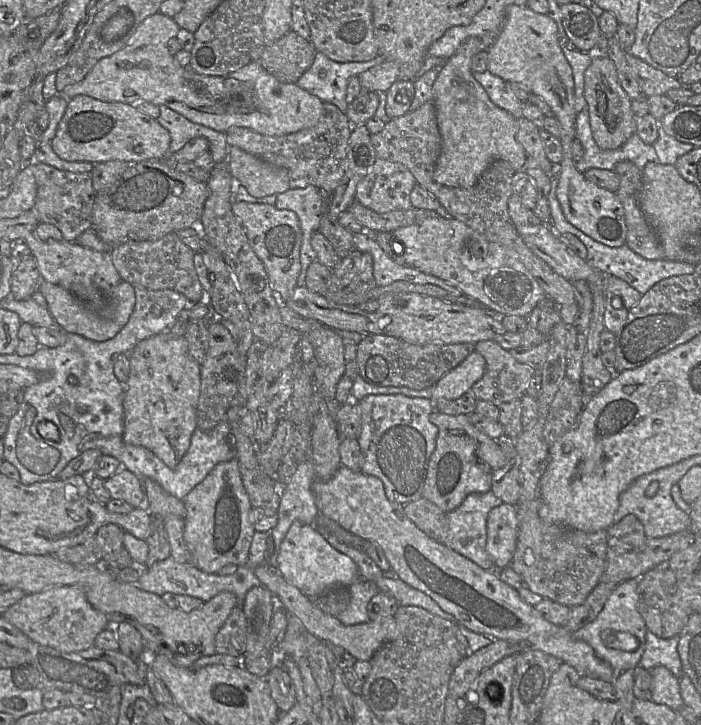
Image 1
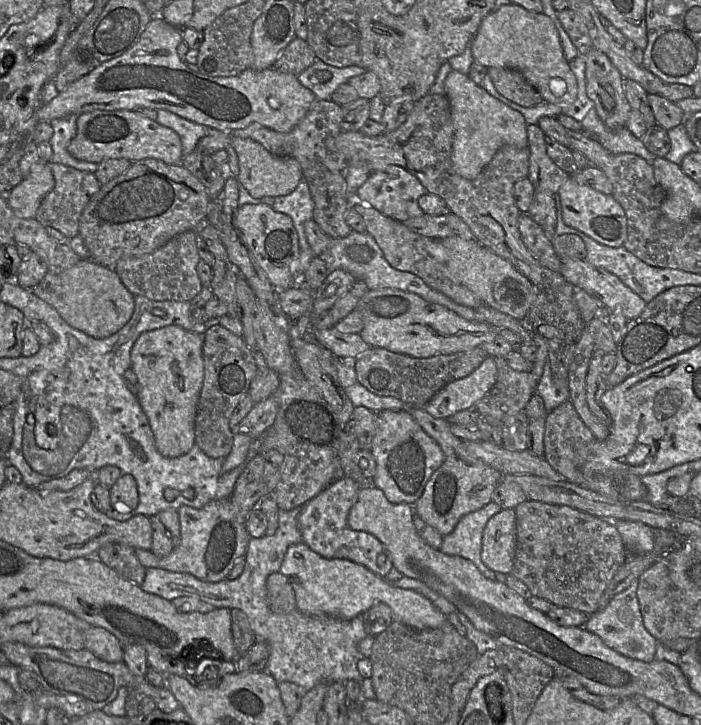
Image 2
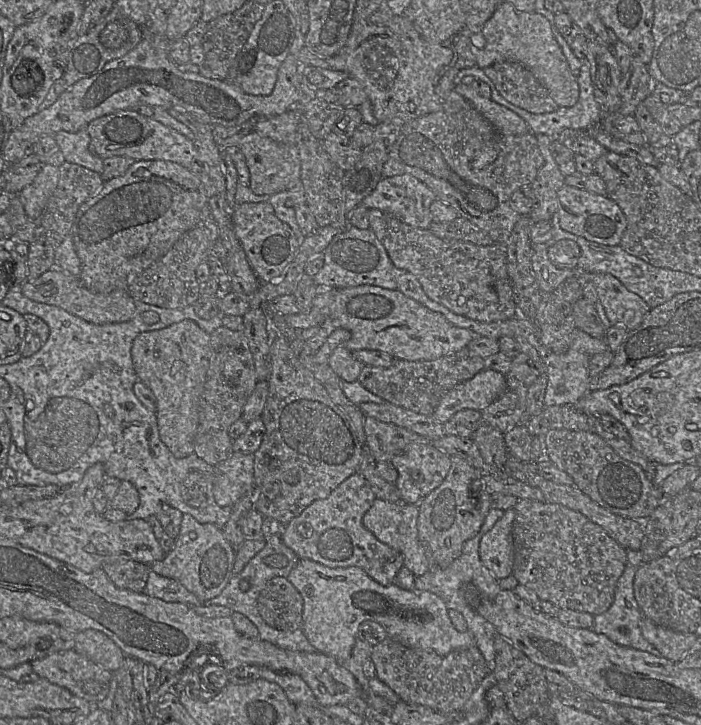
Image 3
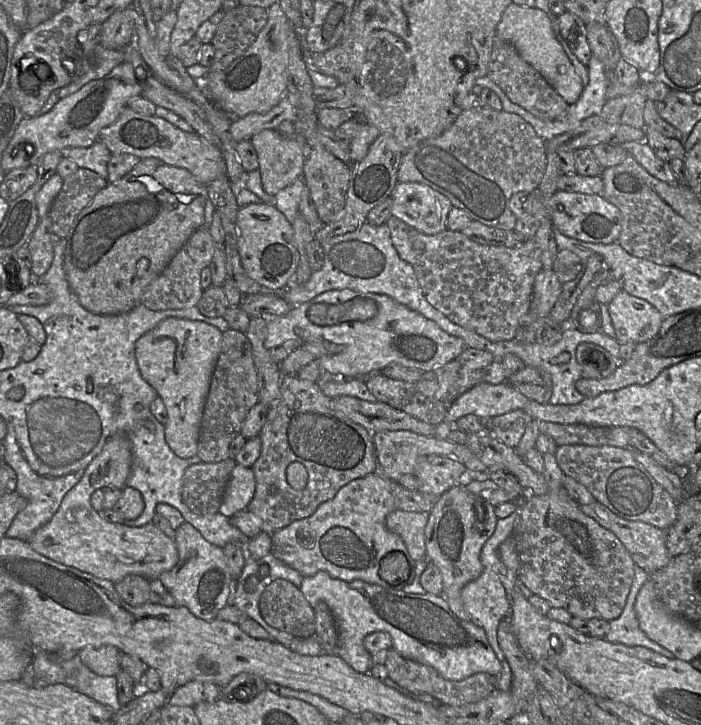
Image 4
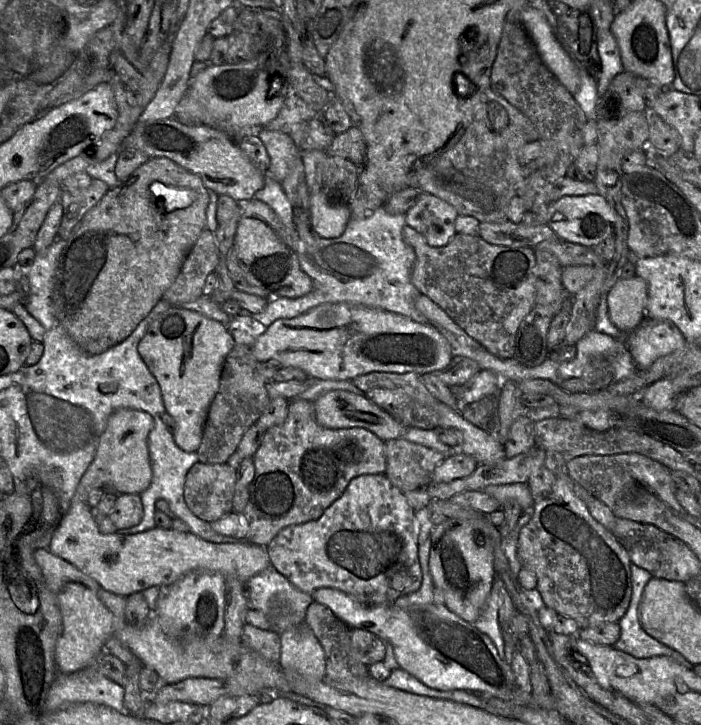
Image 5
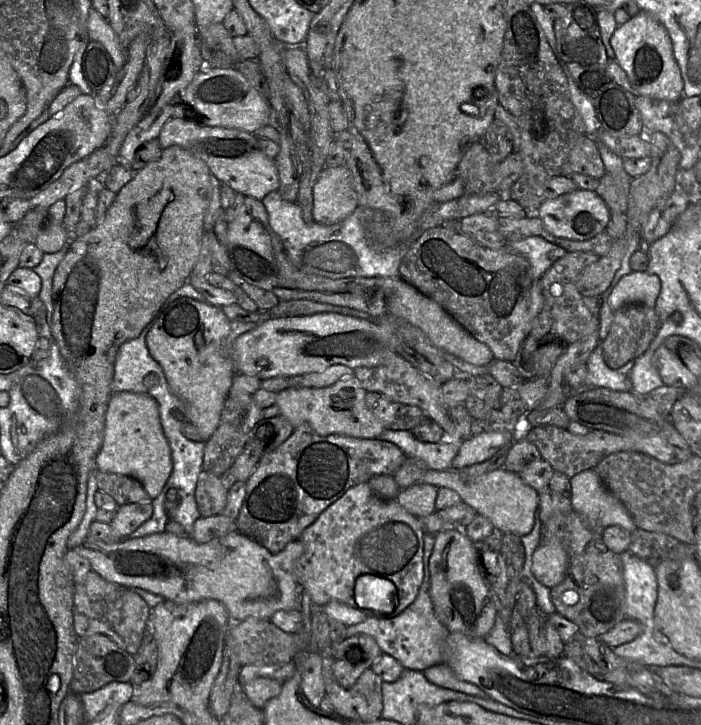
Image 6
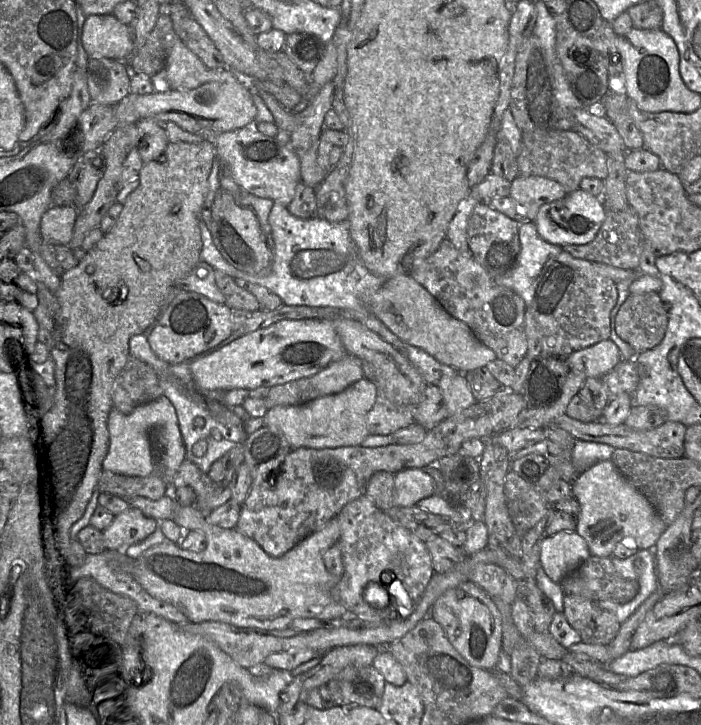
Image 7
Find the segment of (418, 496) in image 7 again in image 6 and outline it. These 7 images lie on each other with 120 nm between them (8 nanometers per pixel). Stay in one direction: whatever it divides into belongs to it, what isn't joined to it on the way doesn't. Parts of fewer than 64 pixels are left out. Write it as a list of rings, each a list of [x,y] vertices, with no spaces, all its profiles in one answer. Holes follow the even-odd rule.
[[[505,468],[483,474],[473,481],[463,479],[456,470],[428,469],[417,483],[456,491],[463,502],[474,508],[478,515],[488,518],[501,533],[510,532],[522,537],[534,527],[535,512],[539,508],[538,492],[524,482],[518,474],[509,472]]]

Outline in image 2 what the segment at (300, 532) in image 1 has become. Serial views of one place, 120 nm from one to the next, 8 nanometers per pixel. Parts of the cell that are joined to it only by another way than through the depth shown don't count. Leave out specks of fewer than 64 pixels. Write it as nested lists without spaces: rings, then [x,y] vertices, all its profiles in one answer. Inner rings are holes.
[[[303,542],[288,548],[279,572],[287,577],[294,590],[297,609],[307,615],[348,620],[362,616],[376,603],[384,603],[391,608],[393,621],[413,629],[439,628],[448,621],[447,616],[424,595],[396,587],[361,564],[346,559],[324,558]]]

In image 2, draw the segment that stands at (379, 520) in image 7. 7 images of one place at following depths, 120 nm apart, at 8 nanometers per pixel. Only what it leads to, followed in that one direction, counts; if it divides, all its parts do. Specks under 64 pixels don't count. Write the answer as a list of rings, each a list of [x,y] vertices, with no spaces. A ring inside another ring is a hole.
[[[342,477],[306,503],[298,517],[302,542],[327,559],[346,559],[361,564],[374,574],[385,577],[393,568],[387,548],[372,534],[352,530],[347,523],[348,514],[355,504],[361,486],[353,479]]]

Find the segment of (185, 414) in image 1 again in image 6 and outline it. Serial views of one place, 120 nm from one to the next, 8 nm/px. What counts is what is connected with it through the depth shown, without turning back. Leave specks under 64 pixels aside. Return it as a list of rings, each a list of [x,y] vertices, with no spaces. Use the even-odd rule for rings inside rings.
[[[182,297],[166,305],[146,336],[150,355],[162,367],[173,394],[185,403],[187,420],[198,429],[201,441],[205,442],[219,425],[226,397],[236,375],[233,361],[224,349],[224,341],[230,331],[230,320],[222,308],[205,301]]]

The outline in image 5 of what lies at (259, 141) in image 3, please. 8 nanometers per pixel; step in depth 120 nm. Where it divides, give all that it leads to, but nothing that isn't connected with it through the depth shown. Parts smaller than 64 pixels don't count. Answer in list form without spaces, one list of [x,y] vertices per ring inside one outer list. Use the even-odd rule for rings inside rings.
[[[259,129],[255,131],[266,147],[270,164],[267,178],[282,183],[290,173],[296,158],[301,153],[289,134],[277,130]]]

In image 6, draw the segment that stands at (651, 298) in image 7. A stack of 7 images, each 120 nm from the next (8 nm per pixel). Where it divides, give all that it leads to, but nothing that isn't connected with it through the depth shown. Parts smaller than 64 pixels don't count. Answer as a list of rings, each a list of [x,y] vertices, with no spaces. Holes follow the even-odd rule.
[[[631,303],[614,313],[611,329],[602,341],[602,354],[605,363],[613,369],[622,367],[644,354],[656,338],[661,326],[660,318],[653,307],[643,303]]]

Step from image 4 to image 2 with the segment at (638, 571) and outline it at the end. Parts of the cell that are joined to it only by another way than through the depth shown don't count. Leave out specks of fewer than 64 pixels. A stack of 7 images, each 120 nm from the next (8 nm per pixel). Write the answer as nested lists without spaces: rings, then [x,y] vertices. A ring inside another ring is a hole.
[[[634,580],[627,588],[616,594],[604,608],[591,614],[583,628],[599,636],[606,646],[621,655],[643,662],[650,662],[654,659],[658,641],[647,631],[643,624],[636,589],[637,580]]]

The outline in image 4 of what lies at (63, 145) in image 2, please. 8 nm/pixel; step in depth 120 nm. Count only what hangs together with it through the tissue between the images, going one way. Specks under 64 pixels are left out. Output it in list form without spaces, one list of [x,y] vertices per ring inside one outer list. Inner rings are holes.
[[[100,141],[91,146],[67,147],[61,150],[62,158],[72,160],[78,167],[94,171],[104,179],[108,179],[107,165],[112,157],[109,149]]]

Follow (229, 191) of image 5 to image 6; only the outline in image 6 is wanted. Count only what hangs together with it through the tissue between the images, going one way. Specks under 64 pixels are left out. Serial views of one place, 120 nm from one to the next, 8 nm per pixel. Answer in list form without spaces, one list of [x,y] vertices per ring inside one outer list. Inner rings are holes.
[[[170,118],[163,125],[157,139],[162,149],[177,145],[195,154],[206,163],[210,173],[220,183],[230,186],[236,193],[262,201],[268,193],[279,189],[279,177],[275,160],[267,157],[257,147],[257,139],[252,133],[234,128],[208,127],[195,120]]]

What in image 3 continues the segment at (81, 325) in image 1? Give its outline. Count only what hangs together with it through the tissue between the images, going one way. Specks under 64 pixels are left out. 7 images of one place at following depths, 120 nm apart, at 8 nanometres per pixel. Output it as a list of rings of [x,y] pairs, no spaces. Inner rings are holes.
[[[57,267],[43,273],[36,280],[18,286],[22,294],[39,303],[58,306],[67,312],[94,324],[120,323],[131,320],[136,314],[134,298],[127,290],[97,293],[88,289],[80,276],[74,276]]]

